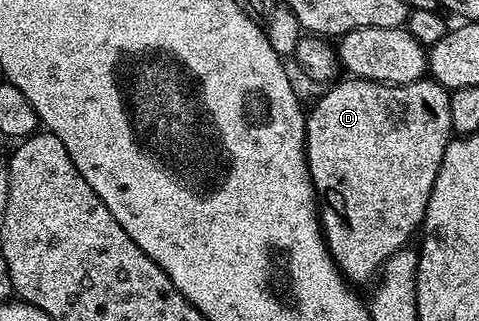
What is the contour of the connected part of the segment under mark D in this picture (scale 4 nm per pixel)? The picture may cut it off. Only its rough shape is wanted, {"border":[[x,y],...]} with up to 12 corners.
{"border":[[437,80],[307,113],[328,253],[361,286],[417,235],[454,139]]}

